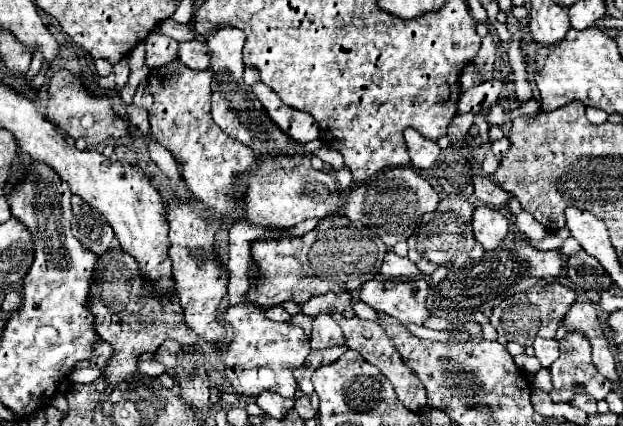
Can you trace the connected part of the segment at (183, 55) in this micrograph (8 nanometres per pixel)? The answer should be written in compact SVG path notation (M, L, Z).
M188 41L188 43L180 43L178 47L178 59L188 65L190 69L196 69L196 43L204 43L204 41Z

